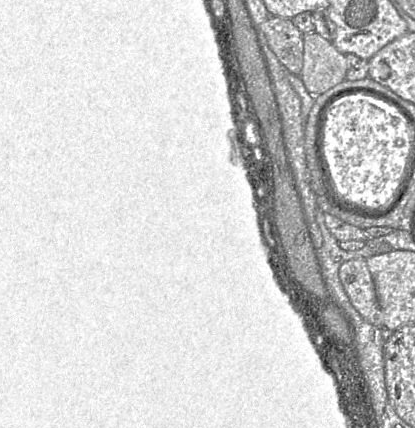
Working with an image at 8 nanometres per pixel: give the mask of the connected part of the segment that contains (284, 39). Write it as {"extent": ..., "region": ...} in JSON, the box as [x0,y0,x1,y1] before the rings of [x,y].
{"extent":[258,16,304,75],"region":[[[270,16],[258,27],[271,51],[284,67],[294,75],[300,75],[303,67],[304,34],[292,19]]]}

